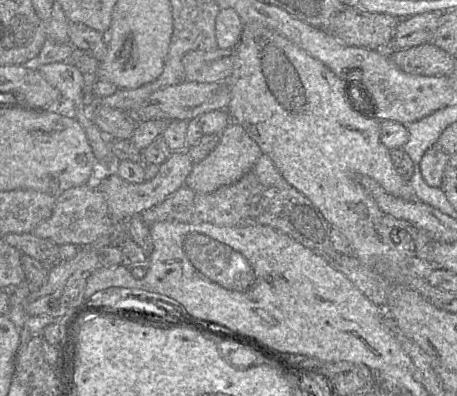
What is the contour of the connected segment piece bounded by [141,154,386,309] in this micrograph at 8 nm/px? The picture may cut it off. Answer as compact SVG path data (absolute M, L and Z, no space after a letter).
M265 154L260 156L242 178L231 185L210 194L201 194L183 185L160 204L142 212L141 216L149 227L156 222L165 221L211 223L226 227L269 226L321 256L335 270L344 274L373 304L386 308L386 280L362 264L356 256L342 255L333 249L329 223L308 198L284 179Z

